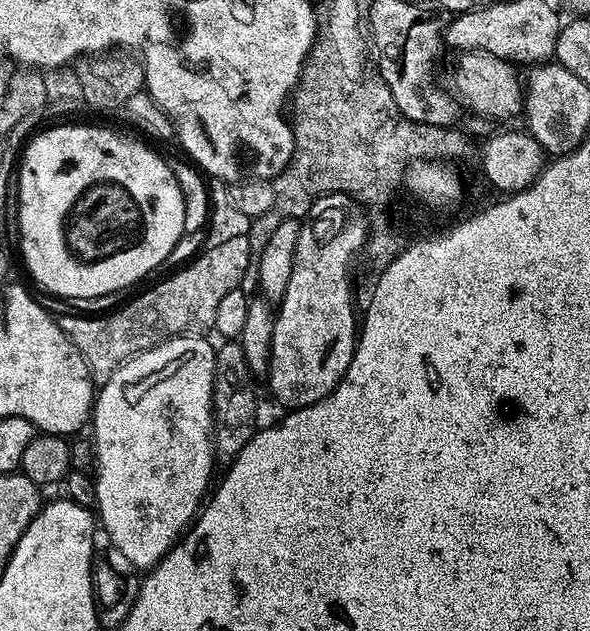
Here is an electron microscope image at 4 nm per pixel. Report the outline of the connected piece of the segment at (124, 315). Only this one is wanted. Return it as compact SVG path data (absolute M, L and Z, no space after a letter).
M247 235L234 237L231 241L225 241L223 245L205 246L204 252L193 261L189 267L173 273L169 279L161 281L157 287L141 293L137 299L132 299L128 304L117 306L116 310L102 315L83 315L82 317L66 317L65 315L55 316L56 324L70 337L70 341L82 353L88 370L92 372L97 380L103 381L128 362L141 351L148 351L152 347L163 343L165 339L174 339L181 335L194 335L197 337L207 336L215 325L217 316L218 301L226 296L231 290L241 286L240 278L249 274L250 264L253 262L252 246Z

